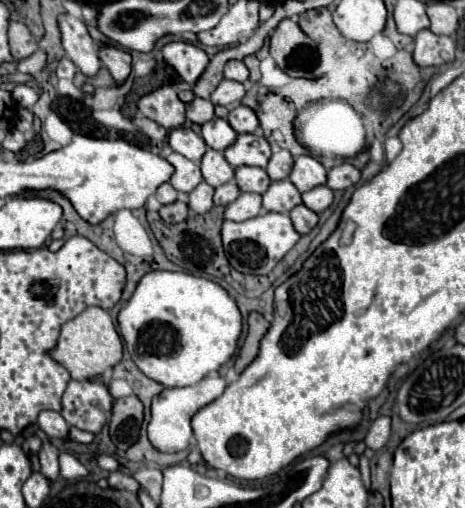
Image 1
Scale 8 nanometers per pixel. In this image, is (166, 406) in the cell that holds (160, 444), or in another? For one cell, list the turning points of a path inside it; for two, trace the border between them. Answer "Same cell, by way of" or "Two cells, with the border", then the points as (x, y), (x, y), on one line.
Same cell, by way of (157, 428)

